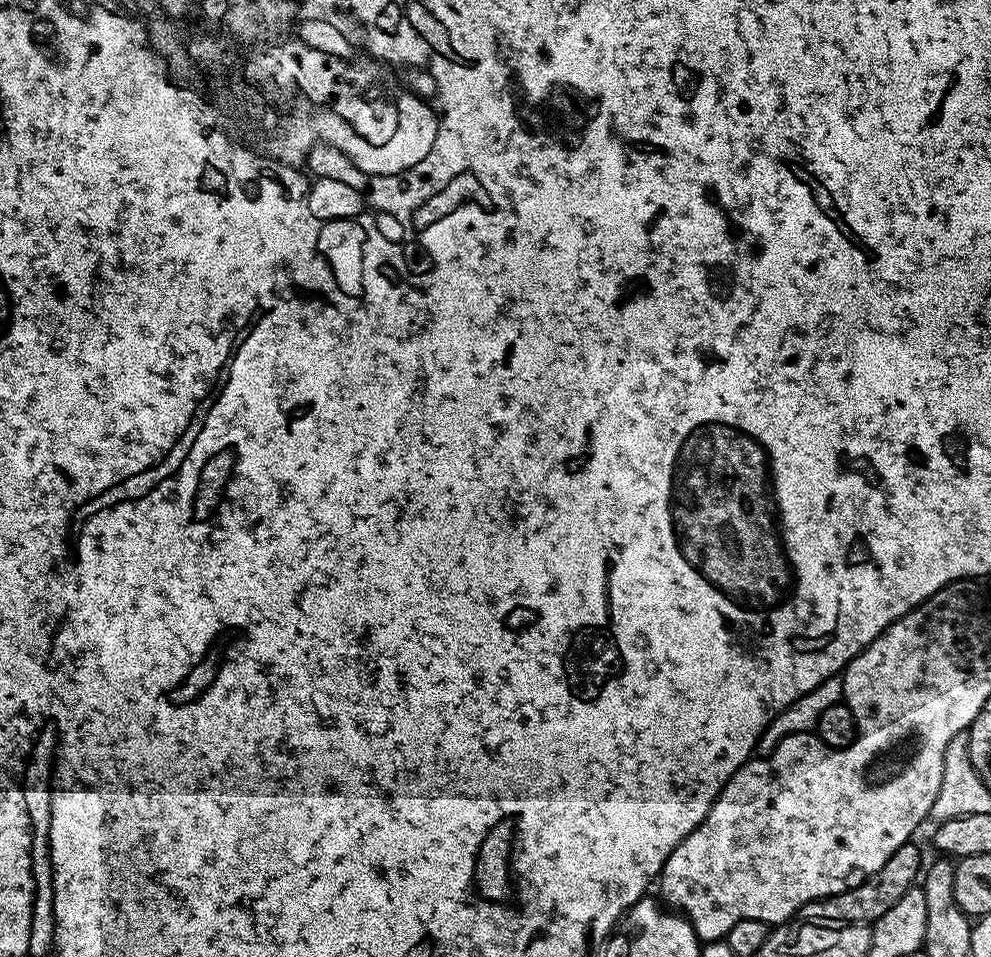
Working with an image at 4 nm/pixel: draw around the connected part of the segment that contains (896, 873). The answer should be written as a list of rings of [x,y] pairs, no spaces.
[[[909,842],[903,844],[898,850],[894,850],[886,866],[882,866],[882,870],[878,870],[874,875],[867,876],[861,884],[842,890],[842,894],[806,902],[806,906],[800,908],[799,919],[806,924],[832,926],[845,924],[871,926],[875,924],[878,918],[882,918],[882,914],[886,914],[886,910],[890,910],[890,906],[894,906],[894,902],[898,902],[898,898],[902,898],[902,894],[906,894],[906,890],[913,888],[921,875],[920,852],[914,845],[915,843]]]

